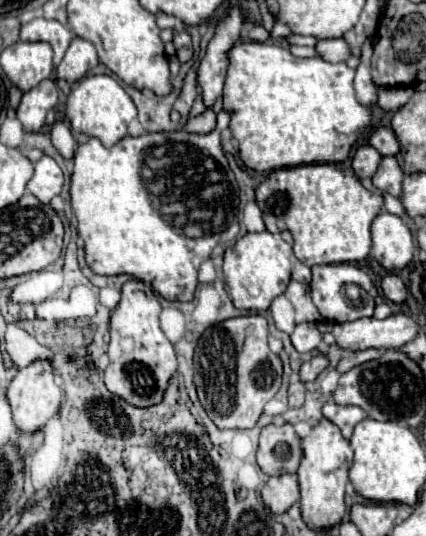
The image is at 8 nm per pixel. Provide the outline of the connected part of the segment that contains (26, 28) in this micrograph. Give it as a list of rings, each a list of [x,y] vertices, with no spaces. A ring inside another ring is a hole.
[[[34,18],[20,28],[20,40],[24,42],[48,42],[54,50],[54,64],[58,64],[72,42],[72,32],[58,20]]]

